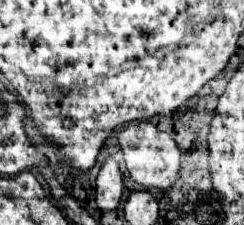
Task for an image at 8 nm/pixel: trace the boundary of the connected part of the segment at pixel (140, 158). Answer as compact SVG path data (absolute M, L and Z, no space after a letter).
M134 123L122 129L118 139L120 139L120 147L124 153L124 161L130 171L130 177L138 185L146 189L162 189L162 191L172 189L176 185L176 179L180 173L180 147L168 133L158 131L150 123Z

